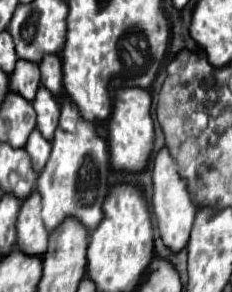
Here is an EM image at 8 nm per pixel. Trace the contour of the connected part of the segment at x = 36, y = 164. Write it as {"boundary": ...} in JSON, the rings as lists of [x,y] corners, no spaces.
{"boundary":[[[34,129],[24,149],[26,149],[26,151],[28,151],[28,155],[30,155],[32,169],[34,169],[36,173],[40,173],[40,171],[44,169],[44,165],[46,165],[48,157],[50,157],[50,149],[52,149],[52,147],[50,147],[50,143],[42,137],[42,133],[40,133],[38,129]]]}

